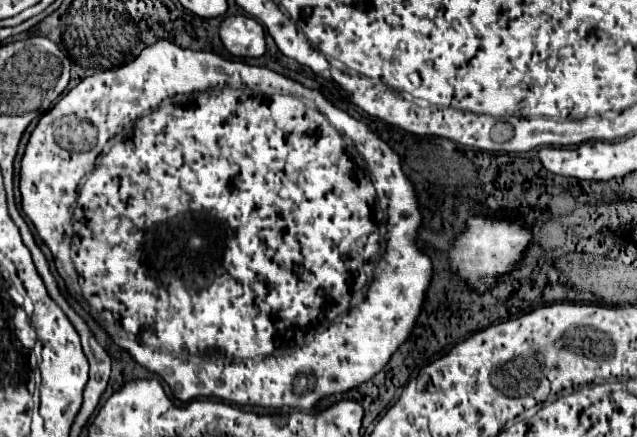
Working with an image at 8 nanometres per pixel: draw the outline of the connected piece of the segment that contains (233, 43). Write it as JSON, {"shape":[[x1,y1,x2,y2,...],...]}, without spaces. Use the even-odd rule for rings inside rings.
{"shape":[[228,16,220,24,220,38,232,56,260,58,266,50,264,28,248,16]]}

